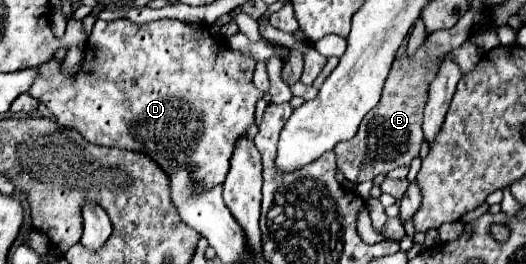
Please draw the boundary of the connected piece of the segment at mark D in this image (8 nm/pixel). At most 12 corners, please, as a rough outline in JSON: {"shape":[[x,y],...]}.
{"shape":[[96,20],[28,90],[100,146],[226,180],[256,62],[180,20]]}

